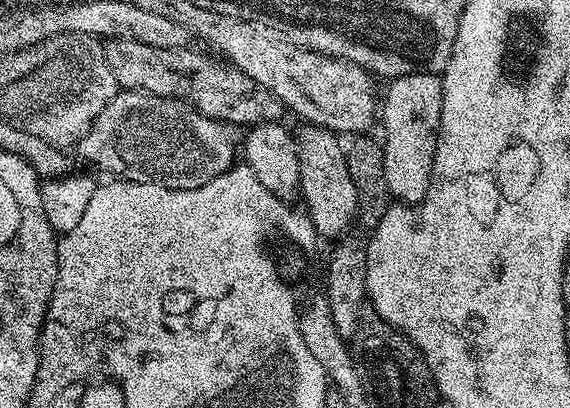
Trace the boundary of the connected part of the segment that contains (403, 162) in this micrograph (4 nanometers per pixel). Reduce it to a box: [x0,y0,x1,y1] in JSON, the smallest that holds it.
[381,71,443,205]

